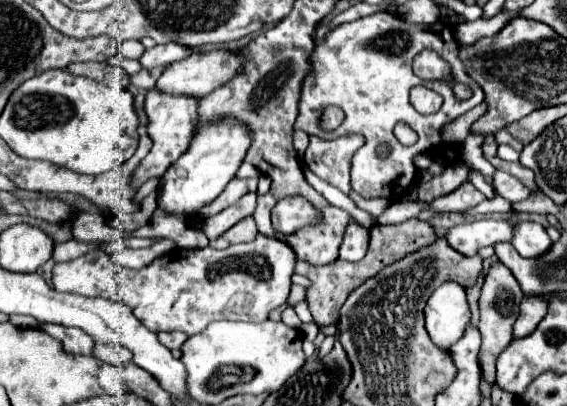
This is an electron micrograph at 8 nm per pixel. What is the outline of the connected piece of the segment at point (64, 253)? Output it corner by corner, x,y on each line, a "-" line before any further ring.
70,239
70,241
58,243
58,245
54,247
52,259
56,259
58,263
60,263
60,261
70,261
70,259
80,257
82,253
86,253
86,251
90,251
90,249
96,249
96,247
98,247
98,243
80,243
80,241

